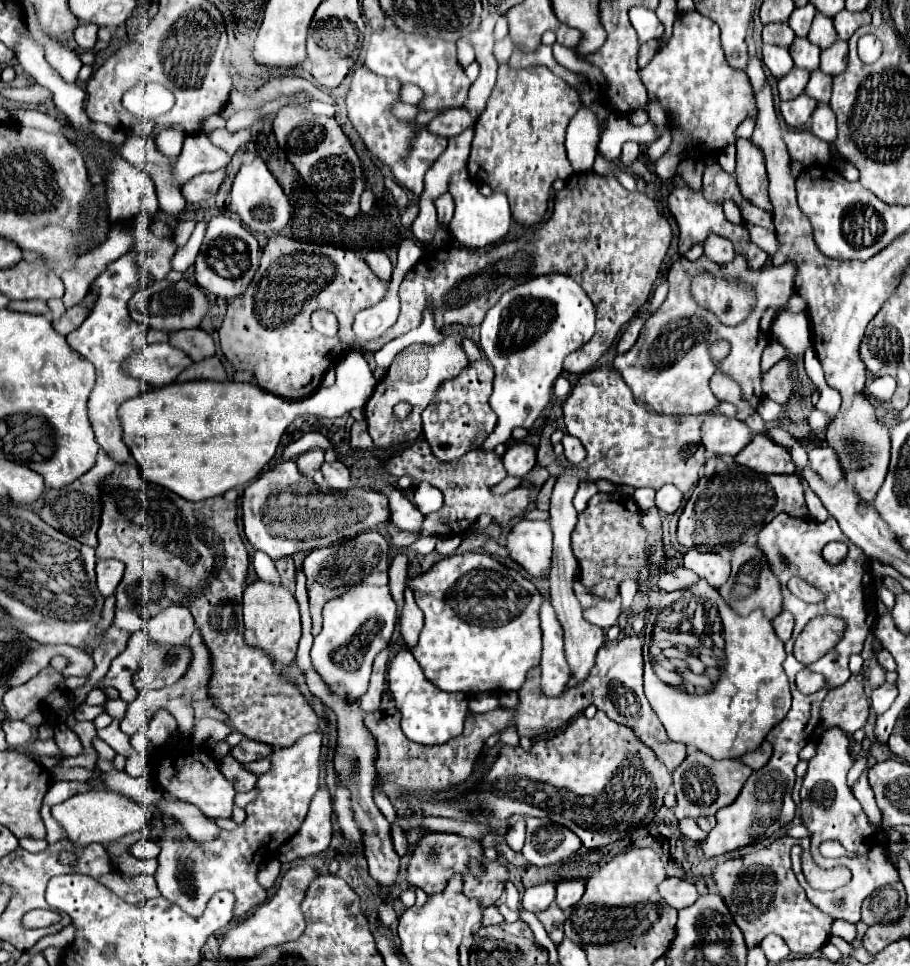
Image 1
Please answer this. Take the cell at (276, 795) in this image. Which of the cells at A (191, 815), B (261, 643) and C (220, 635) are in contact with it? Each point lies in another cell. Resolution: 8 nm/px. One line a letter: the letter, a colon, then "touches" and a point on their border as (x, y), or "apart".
A: touches (190, 835)
B: apart
C: touches (296, 739)

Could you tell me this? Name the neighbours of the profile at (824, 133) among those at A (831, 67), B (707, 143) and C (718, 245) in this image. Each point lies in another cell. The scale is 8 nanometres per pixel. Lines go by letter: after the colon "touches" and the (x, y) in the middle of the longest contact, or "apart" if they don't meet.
A: apart
B: apart
C: apart

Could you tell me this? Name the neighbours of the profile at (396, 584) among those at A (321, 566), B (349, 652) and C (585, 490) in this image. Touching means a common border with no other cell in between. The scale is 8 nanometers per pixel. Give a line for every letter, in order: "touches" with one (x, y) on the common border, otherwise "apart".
A: touches (388, 571)
B: touches (393, 599)
C: apart

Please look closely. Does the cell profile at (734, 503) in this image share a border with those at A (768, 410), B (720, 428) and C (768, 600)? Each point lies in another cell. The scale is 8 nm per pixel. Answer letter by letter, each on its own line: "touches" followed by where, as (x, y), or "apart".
A: apart
B: touches (718, 456)
C: touches (742, 543)

